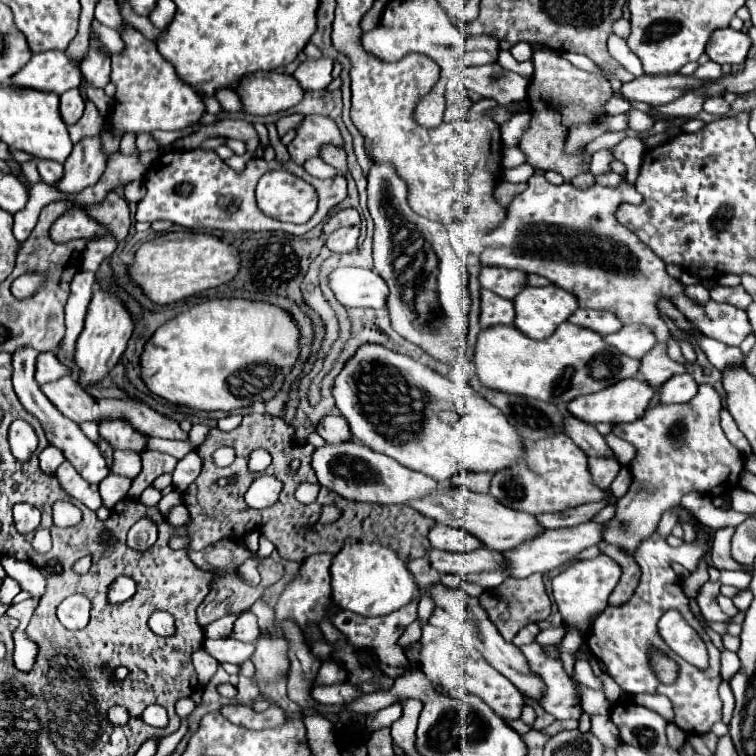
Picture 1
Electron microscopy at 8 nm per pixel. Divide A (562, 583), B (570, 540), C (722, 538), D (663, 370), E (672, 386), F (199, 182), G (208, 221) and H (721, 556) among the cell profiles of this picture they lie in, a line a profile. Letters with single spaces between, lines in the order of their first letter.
A
B
C H
D
E
F G

